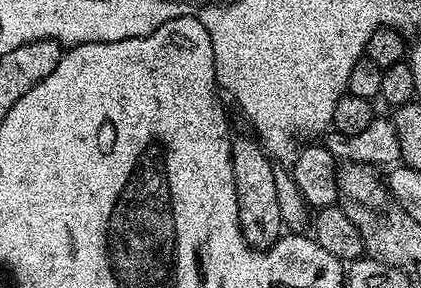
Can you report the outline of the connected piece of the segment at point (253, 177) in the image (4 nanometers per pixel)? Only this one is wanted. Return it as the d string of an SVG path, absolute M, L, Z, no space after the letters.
M239 137L231 140L231 160L233 161L233 185L237 193L237 213L243 239L254 251L267 252L285 234L274 181L276 168L258 142L250 143L249 140L239 139Z

